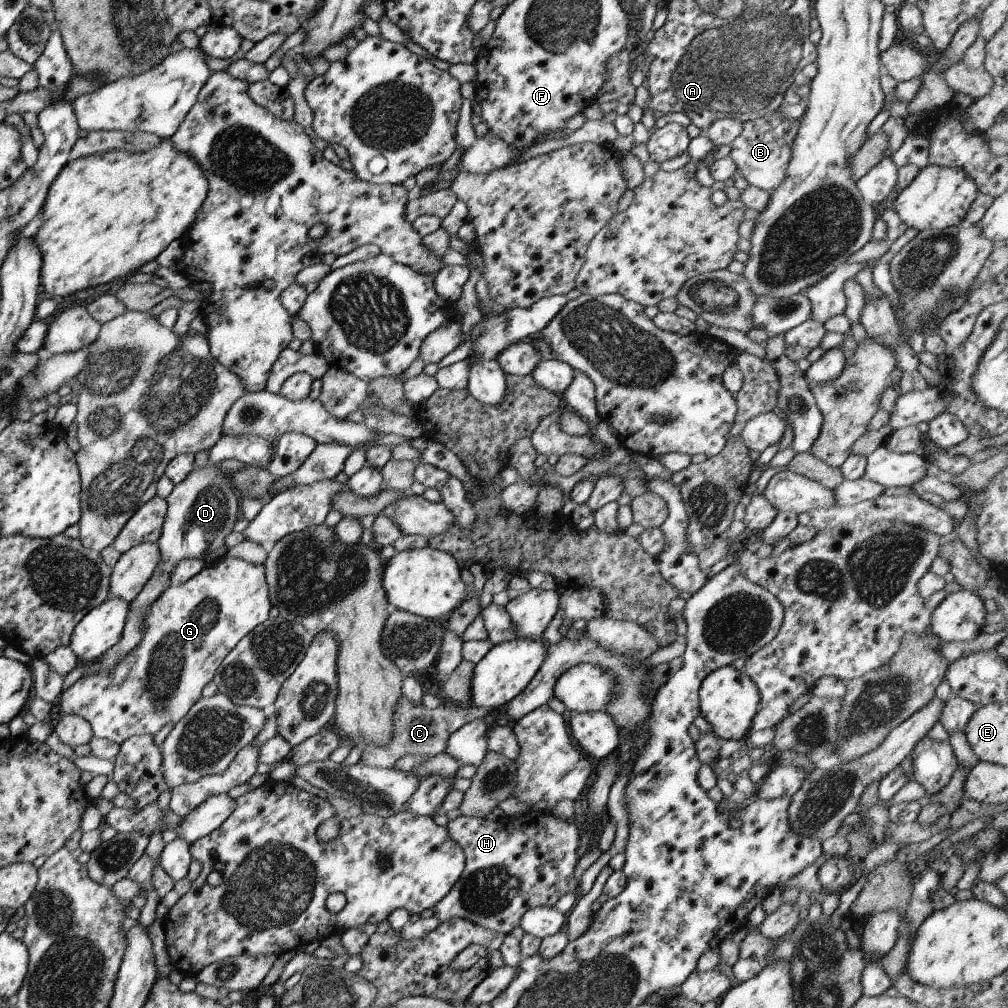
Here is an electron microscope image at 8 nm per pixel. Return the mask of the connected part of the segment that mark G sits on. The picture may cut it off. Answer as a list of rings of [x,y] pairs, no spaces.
[[[226,554],[217,563],[206,565],[183,584],[170,585],[149,606],[143,618],[143,636],[139,644],[113,668],[82,676],[58,697],[65,715],[80,716],[89,723],[92,734],[120,744],[130,736],[153,736],[165,724],[172,725],[197,702],[201,688],[212,680],[217,666],[229,651],[258,624],[267,620],[271,607],[263,565],[255,566]]]

